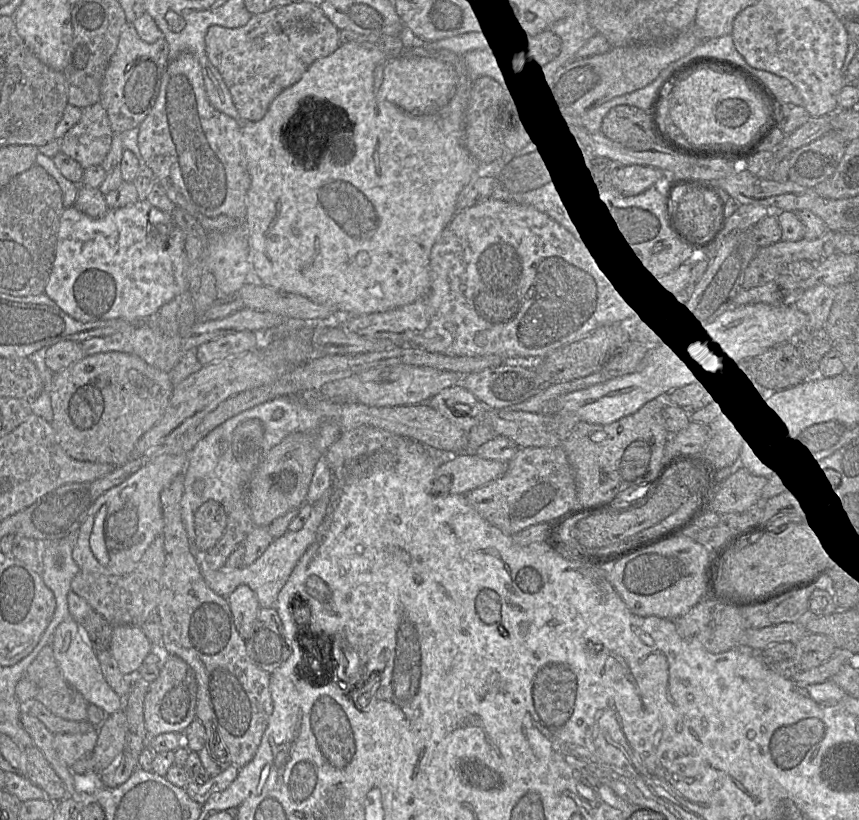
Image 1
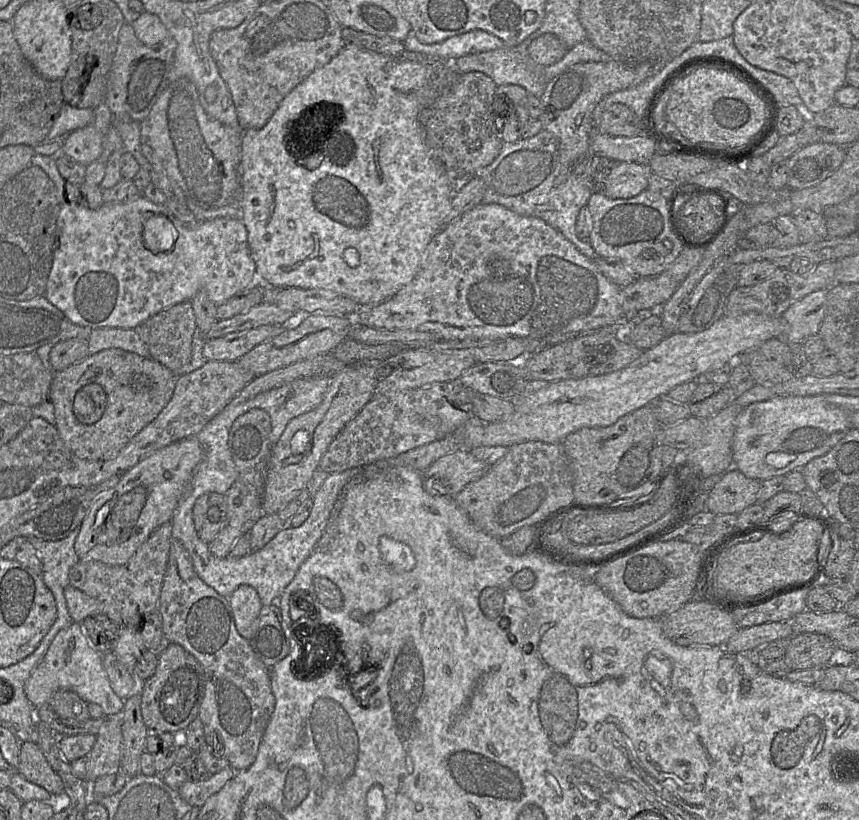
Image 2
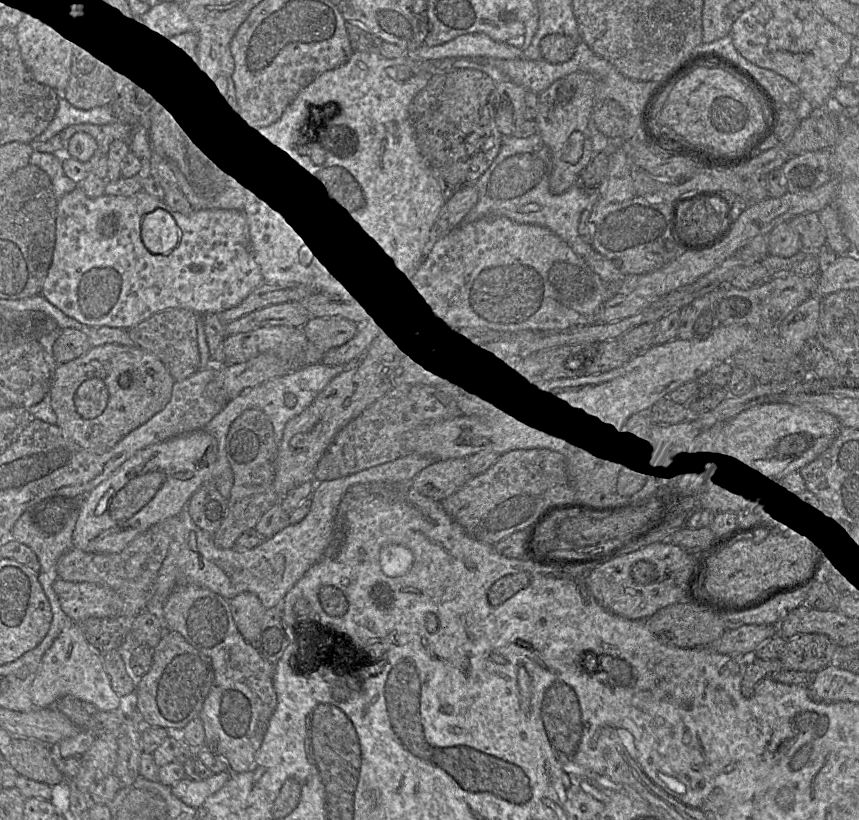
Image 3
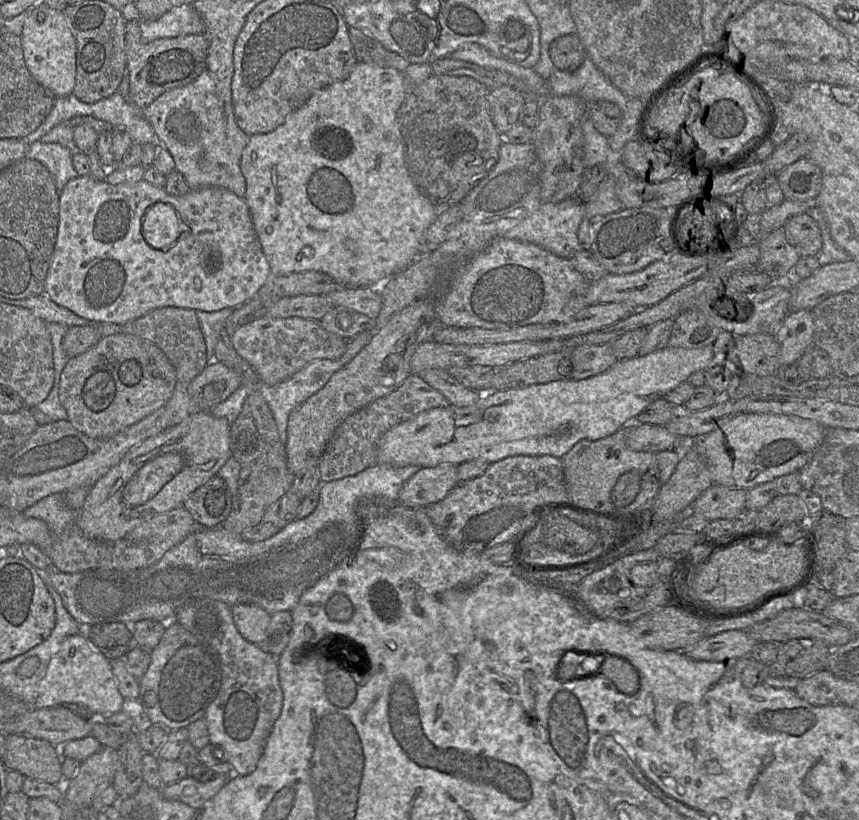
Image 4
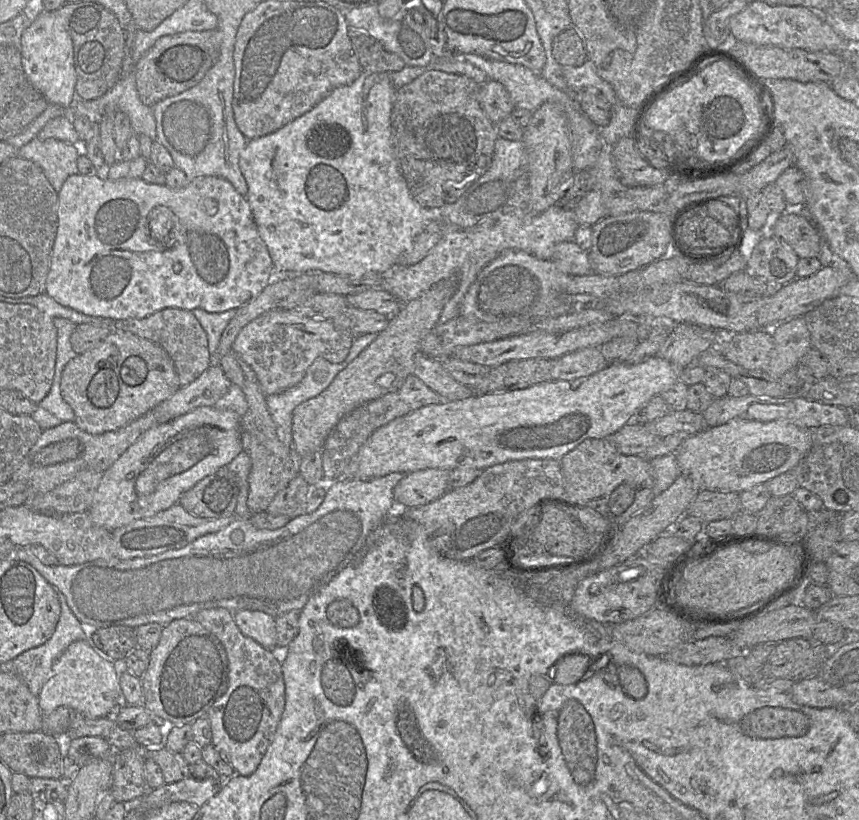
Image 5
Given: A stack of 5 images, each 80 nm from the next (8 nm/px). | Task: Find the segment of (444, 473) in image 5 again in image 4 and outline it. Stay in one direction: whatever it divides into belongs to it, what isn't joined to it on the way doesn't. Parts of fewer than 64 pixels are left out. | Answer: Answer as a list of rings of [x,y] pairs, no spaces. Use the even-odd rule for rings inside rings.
[[[454,464],[421,468],[403,484],[398,500],[409,507],[426,507],[444,499],[457,484]]]

